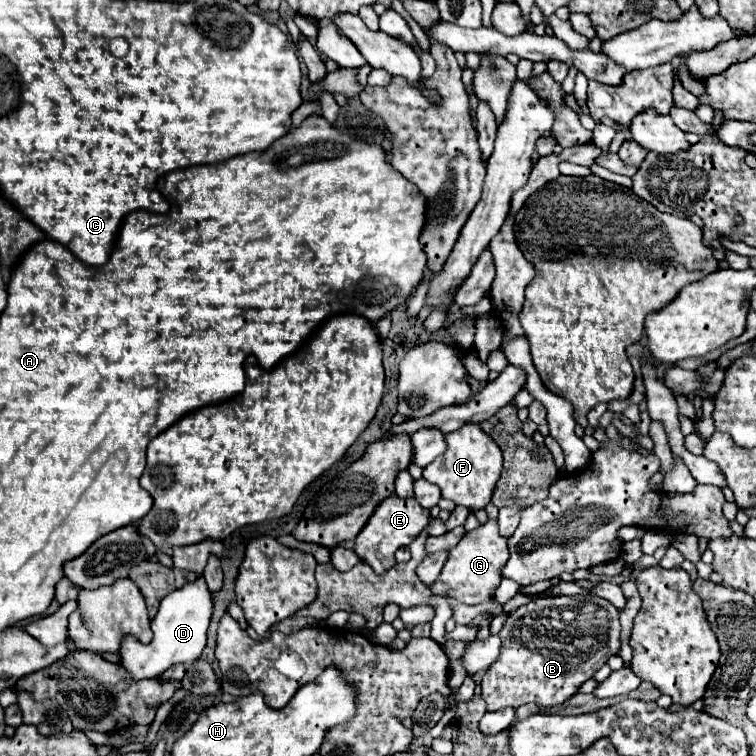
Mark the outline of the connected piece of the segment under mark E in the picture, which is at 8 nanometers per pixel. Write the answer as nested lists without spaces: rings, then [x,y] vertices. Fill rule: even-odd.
[[[391,495],[375,509],[363,531],[357,535],[353,551],[361,561],[371,565],[375,573],[385,573],[395,565],[395,551],[399,547],[407,547],[415,537],[419,537],[423,527],[429,525],[429,517],[429,509],[423,509],[417,499],[401,499],[397,495]]]

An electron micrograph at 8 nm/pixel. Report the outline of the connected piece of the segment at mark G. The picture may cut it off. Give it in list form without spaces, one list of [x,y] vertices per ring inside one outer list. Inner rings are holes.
[[[489,519],[485,525],[463,535],[463,539],[449,551],[449,559],[447,559],[437,583],[433,583],[433,593],[449,595],[467,605],[483,603],[483,601],[491,599],[491,595],[499,587],[501,567],[507,563],[507,559],[509,559],[507,539],[503,539],[499,535],[497,521]]]

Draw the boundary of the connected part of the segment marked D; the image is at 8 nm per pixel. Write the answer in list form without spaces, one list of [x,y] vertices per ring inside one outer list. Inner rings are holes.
[[[201,575],[197,577],[197,581],[187,583],[185,587],[169,593],[161,601],[157,617],[151,621],[151,629],[153,629],[151,643],[143,645],[143,643],[137,643],[137,639],[133,637],[123,639],[123,645],[121,645],[123,663],[121,665],[131,673],[135,681],[139,681],[139,679],[159,677],[175,663],[193,663],[195,659],[201,657],[201,651],[207,645],[207,629],[211,623],[211,615],[213,615],[213,599]]]

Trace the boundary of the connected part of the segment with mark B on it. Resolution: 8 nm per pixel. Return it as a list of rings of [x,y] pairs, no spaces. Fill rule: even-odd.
[[[597,595],[589,597],[555,597],[555,599],[535,599],[505,619],[501,637],[501,655],[481,677],[481,697],[487,703],[487,711],[497,711],[503,707],[521,707],[525,703],[535,703],[543,709],[551,709],[573,697],[579,687],[599,671],[607,659],[619,653],[619,611],[605,599]]]

